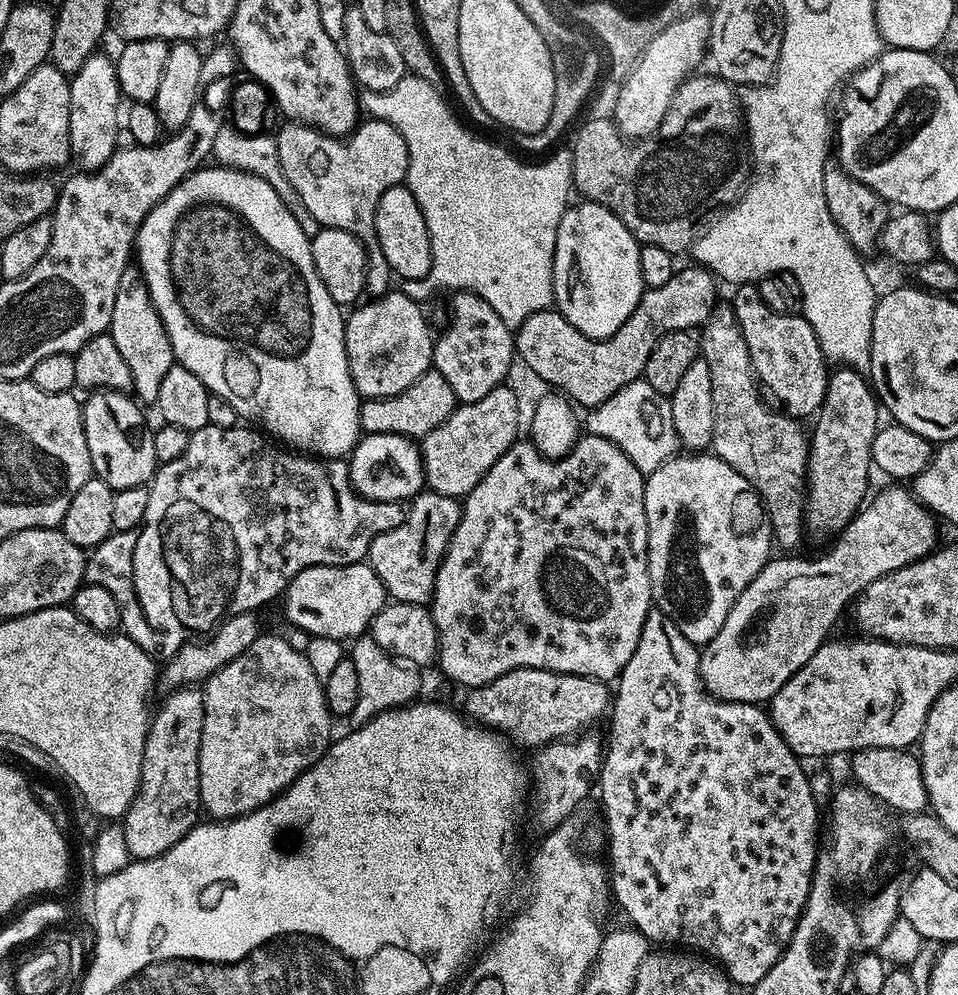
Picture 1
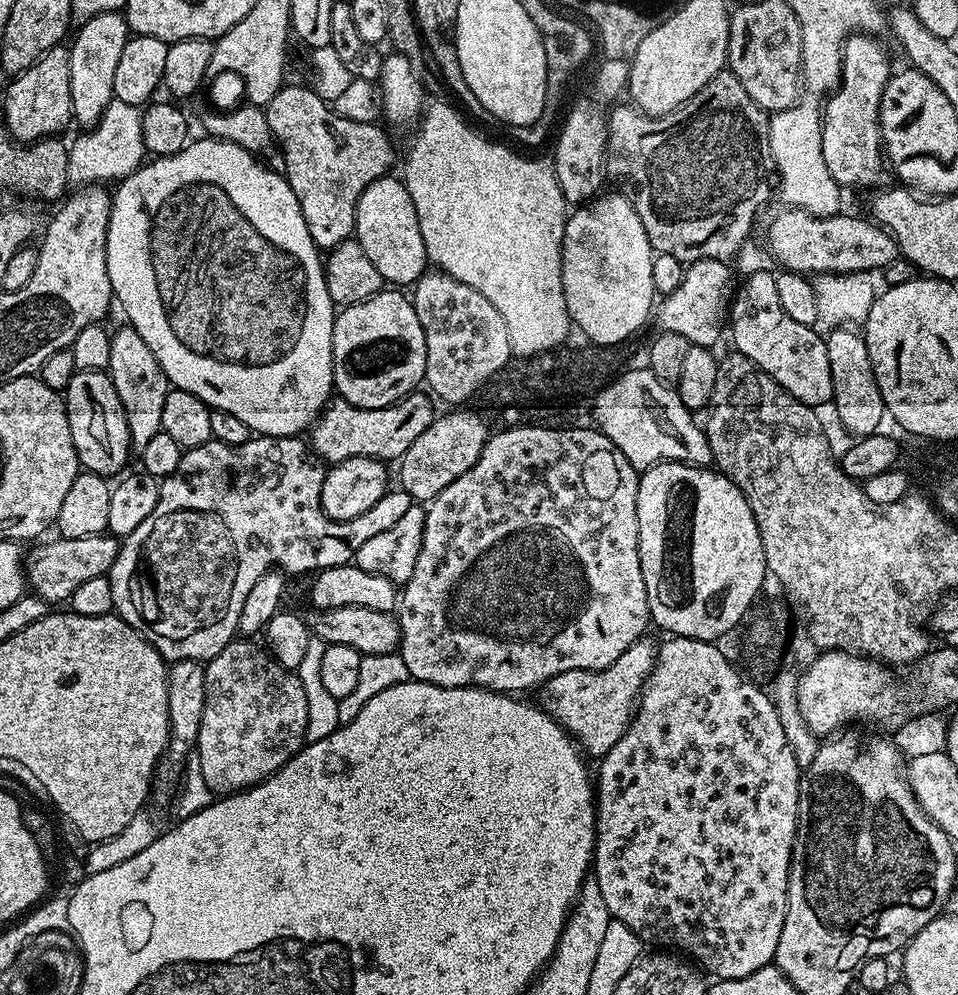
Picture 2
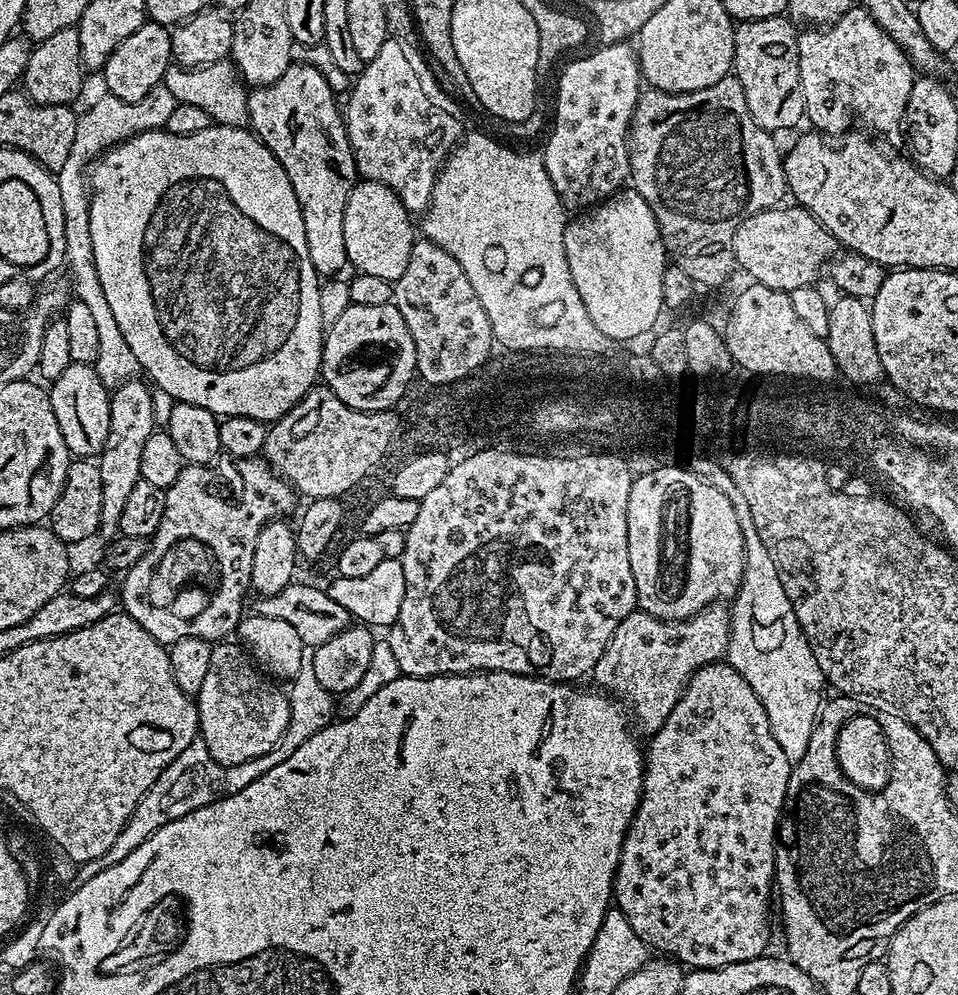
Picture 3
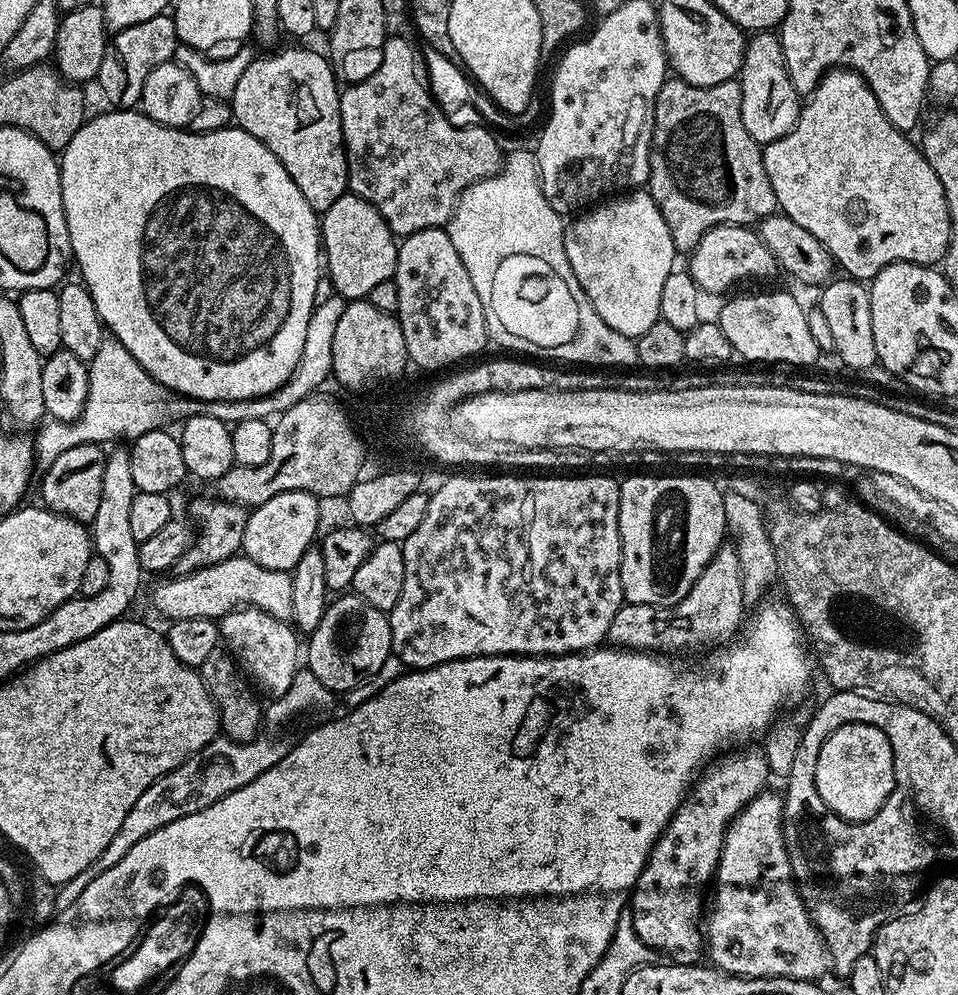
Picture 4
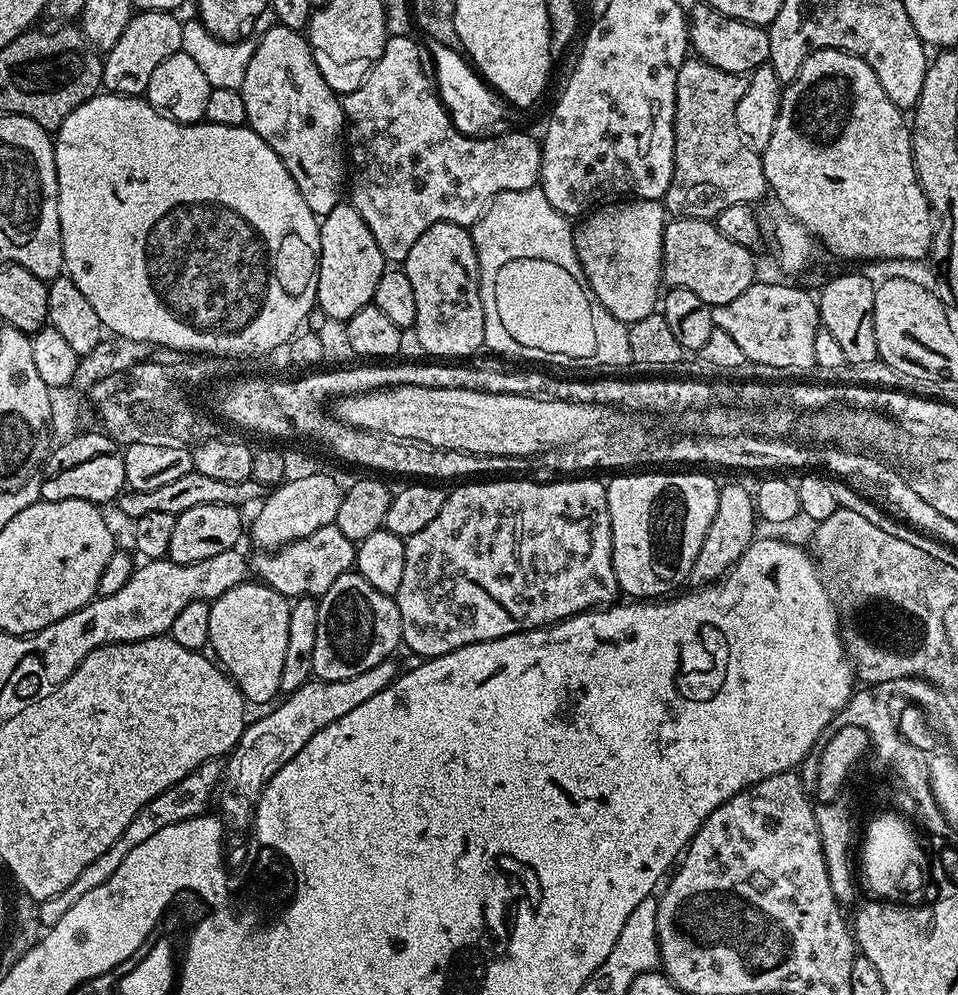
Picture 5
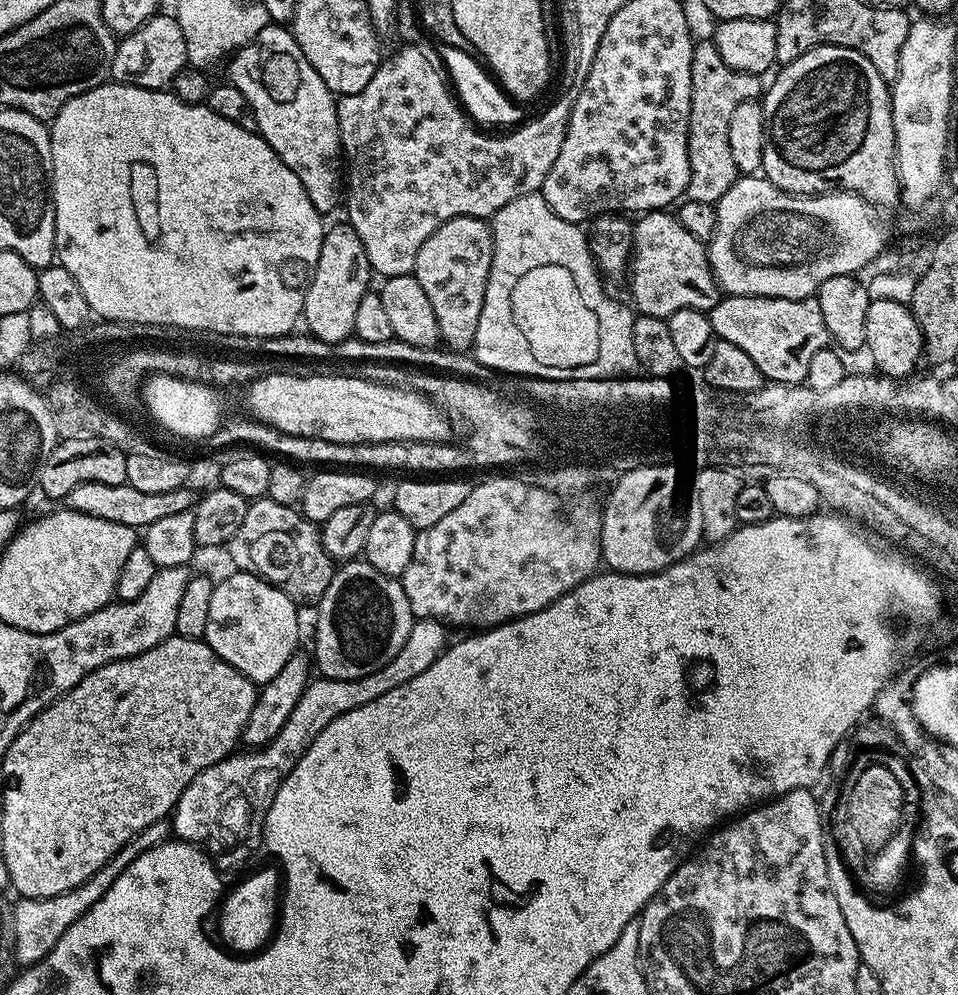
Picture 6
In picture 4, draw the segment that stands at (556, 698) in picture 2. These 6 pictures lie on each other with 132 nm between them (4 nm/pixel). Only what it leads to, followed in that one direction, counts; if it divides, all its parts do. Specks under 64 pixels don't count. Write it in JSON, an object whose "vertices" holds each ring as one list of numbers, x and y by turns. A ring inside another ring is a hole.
{"vertices":[[725,542,720,545,706,570,702,570,698,582,694,582,690,594,686,594,682,602,669,608,626,602,618,614,614,614,614,622,610,622,606,640,609,645,617,648,653,654,684,652,687,648,711,649,731,641,737,635,744,608,743,574,738,564,736,546,735,543]]}

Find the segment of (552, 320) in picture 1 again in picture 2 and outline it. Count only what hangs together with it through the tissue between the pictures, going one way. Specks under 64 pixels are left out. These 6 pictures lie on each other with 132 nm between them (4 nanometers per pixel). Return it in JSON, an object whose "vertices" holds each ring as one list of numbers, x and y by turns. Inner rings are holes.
{"vertices":[[718,259,691,261,684,270,680,286,674,293,663,297,654,310,654,324,663,332,680,333,693,347,717,347,722,332,726,330,734,298,736,281,728,268,729,263]]}

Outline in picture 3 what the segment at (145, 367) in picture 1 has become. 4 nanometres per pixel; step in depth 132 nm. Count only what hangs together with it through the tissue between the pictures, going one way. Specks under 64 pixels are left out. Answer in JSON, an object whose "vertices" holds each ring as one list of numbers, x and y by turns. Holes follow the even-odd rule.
{"vertices":[[140,378,125,380,111,389,110,434,106,434,106,446,98,457,102,474,102,522,99,531,101,537,112,538,117,535,128,495,141,480,142,449,146,446,146,438,150,438,150,434,157,427,152,393,153,389]]}

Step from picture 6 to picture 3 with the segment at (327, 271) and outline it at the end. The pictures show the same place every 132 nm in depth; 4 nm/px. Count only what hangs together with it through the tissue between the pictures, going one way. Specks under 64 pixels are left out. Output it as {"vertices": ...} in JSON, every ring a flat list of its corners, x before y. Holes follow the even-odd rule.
{"vertices":[[357,179,350,190,350,198,346,198,346,214,342,214,342,235,346,238,346,254,349,265,356,272,374,274,374,278,395,281,402,278,402,270,406,270,406,262,410,262,410,250,415,246,418,232,412,229,413,217,402,206,402,202,390,186,382,186,382,182]]}

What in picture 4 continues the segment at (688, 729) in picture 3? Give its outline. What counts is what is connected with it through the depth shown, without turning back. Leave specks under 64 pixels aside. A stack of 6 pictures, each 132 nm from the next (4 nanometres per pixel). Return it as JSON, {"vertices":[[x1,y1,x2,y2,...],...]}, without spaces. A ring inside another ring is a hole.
{"vertices":[[759,747,749,752,738,751,742,750,721,755,724,756,721,760,713,759,699,773,672,821,656,839,646,866,632,887,630,911,638,938,657,954,665,952,673,964,694,964,701,959,699,956,706,948,702,931,702,913,706,908,704,884,713,883,728,825,759,792,765,791,764,783,770,779,767,758]]}

